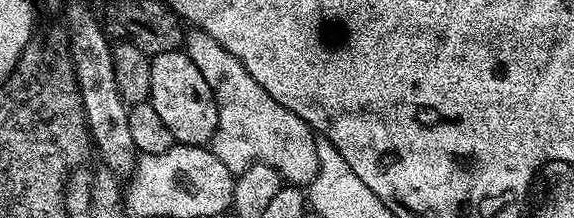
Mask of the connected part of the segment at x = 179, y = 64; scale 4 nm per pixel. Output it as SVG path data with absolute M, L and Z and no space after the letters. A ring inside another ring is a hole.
M181 49L152 54L149 66L151 87L148 102L163 118L163 124L167 131L171 131L174 142L179 145L208 146L217 126L217 104L199 67L195 67L195 63L191 63L189 56Z

